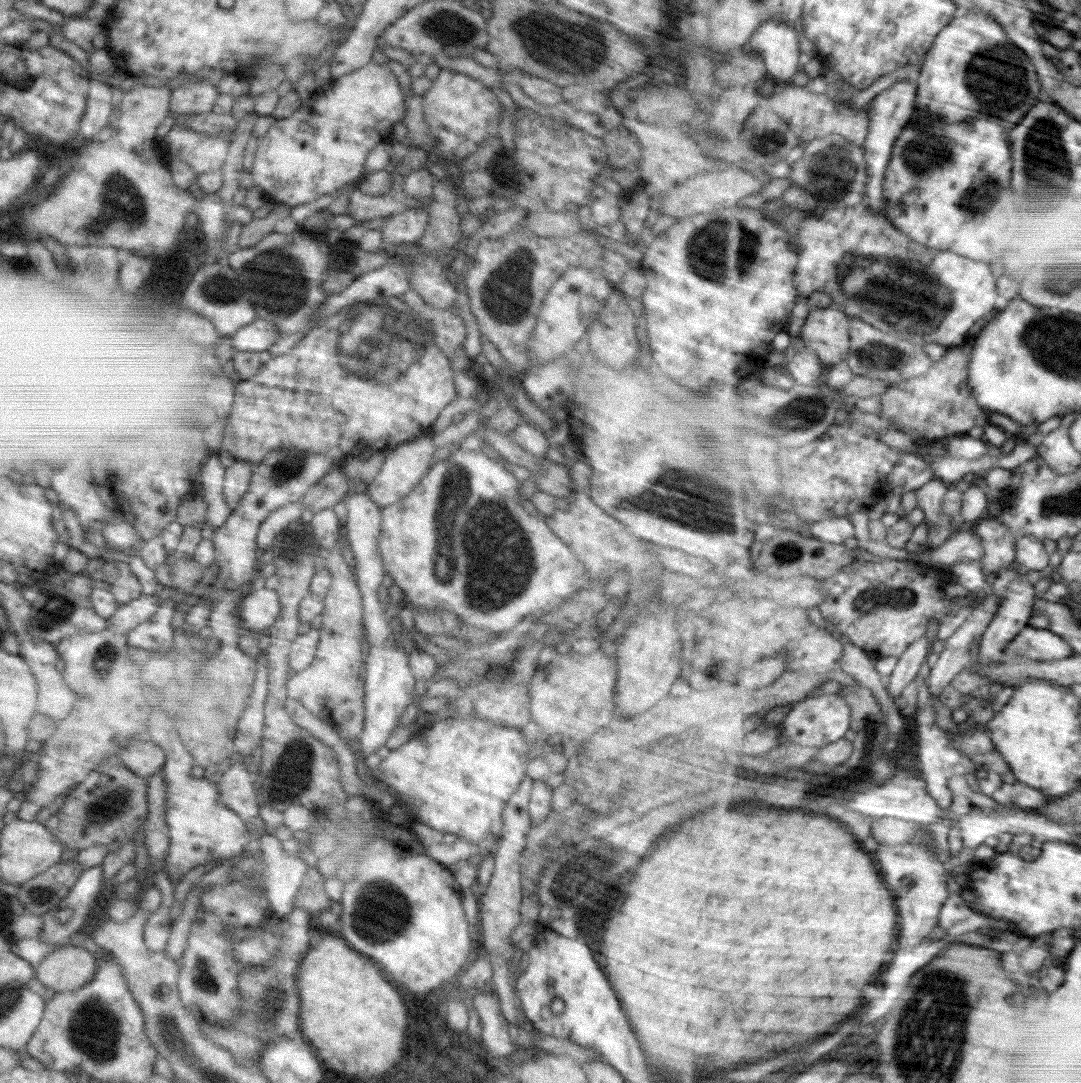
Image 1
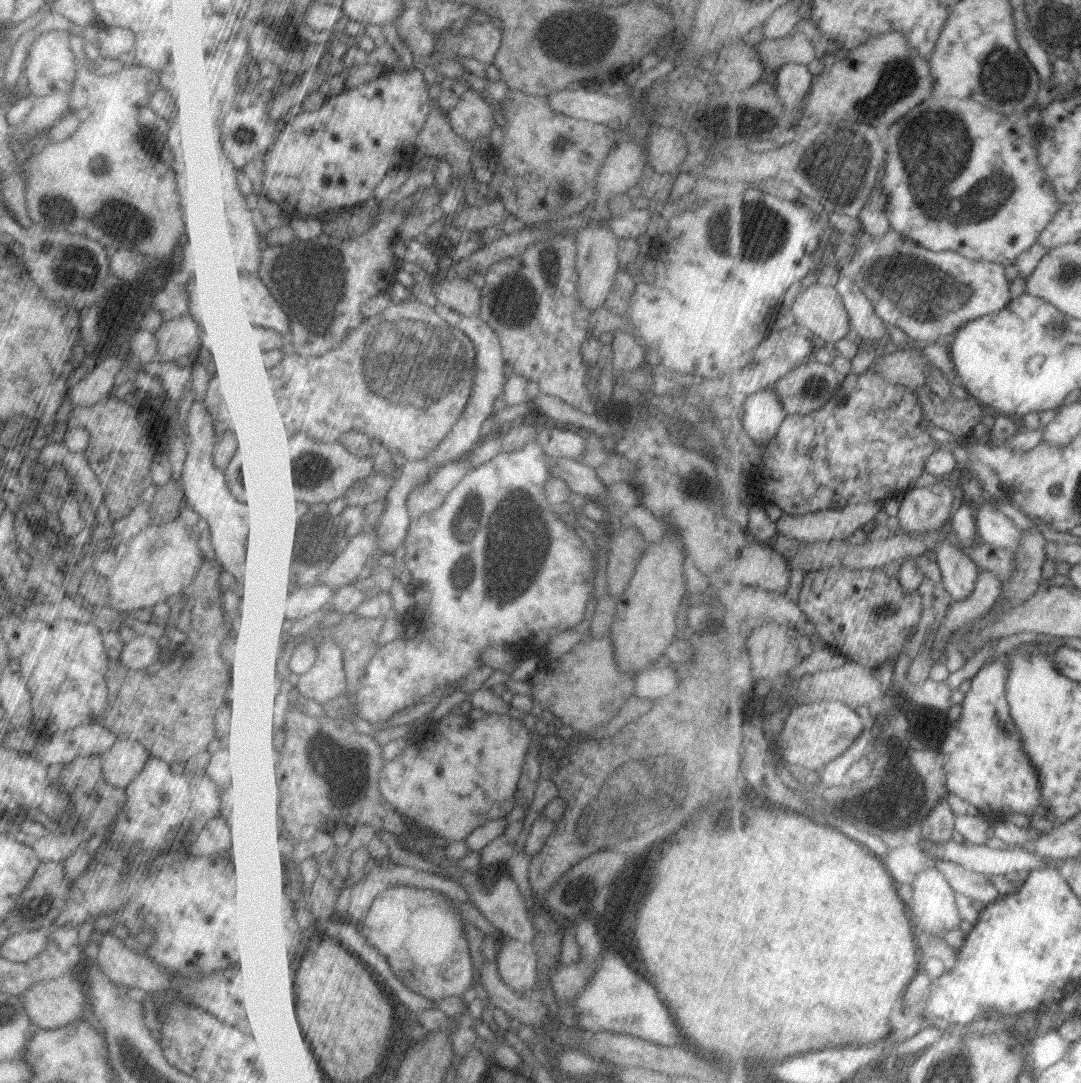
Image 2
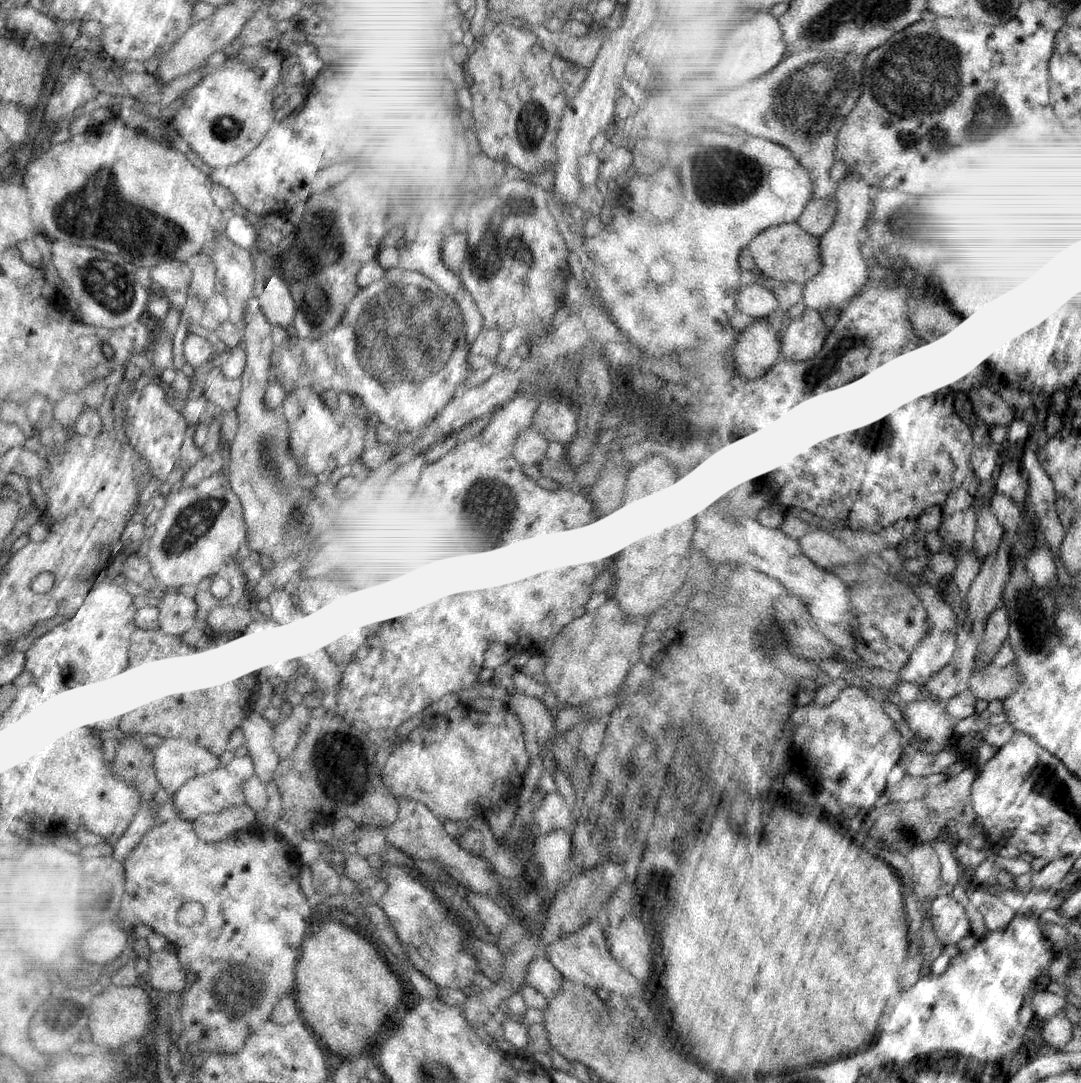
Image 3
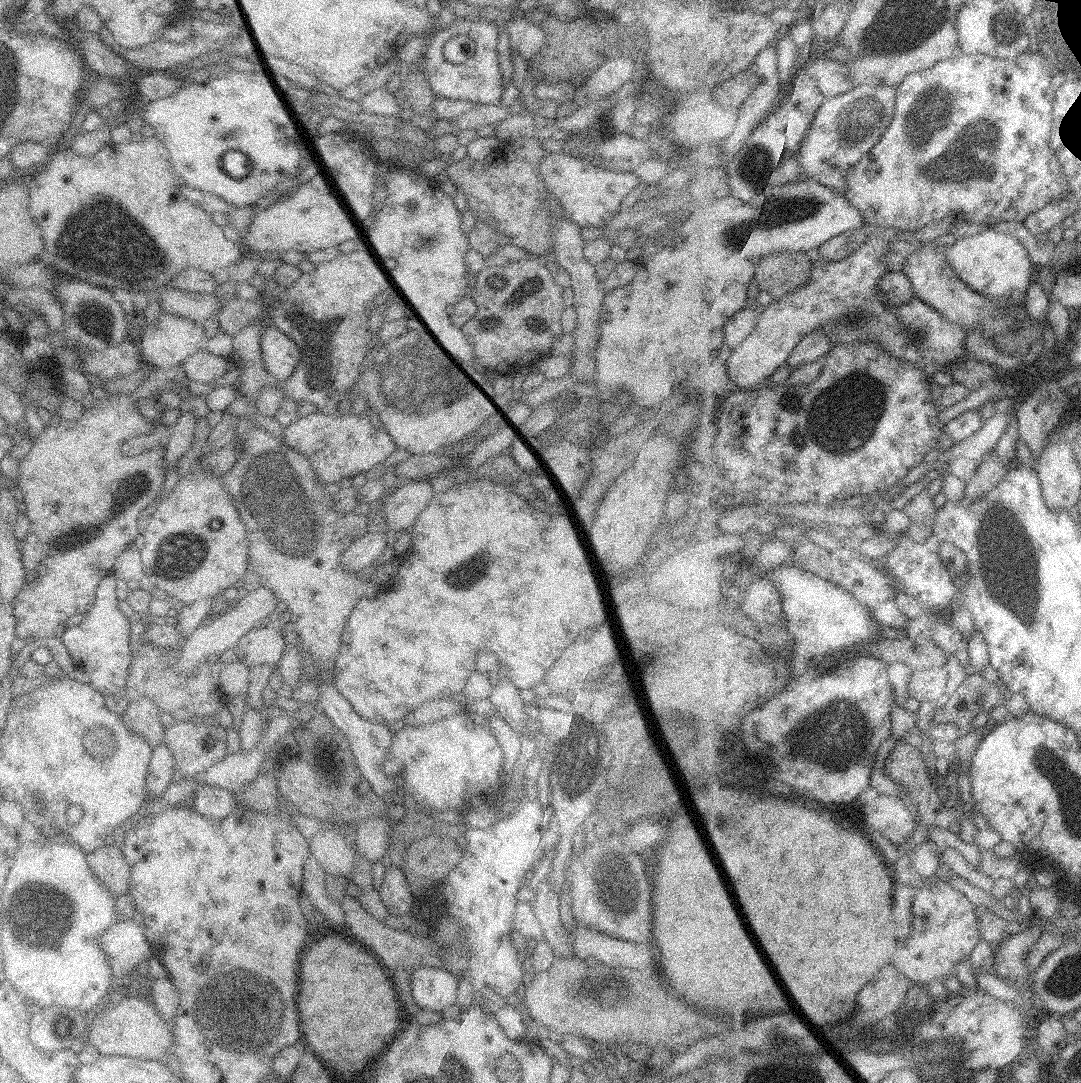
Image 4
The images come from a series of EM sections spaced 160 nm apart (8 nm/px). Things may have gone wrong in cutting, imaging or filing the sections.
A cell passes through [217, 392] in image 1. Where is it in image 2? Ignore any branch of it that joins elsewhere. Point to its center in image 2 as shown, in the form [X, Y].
[204, 488]

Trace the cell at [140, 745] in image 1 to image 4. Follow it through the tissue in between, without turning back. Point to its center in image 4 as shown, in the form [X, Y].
[191, 746]

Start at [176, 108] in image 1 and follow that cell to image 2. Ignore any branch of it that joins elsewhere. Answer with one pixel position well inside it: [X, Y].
[214, 77]

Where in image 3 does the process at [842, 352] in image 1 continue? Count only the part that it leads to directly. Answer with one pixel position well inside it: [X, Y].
[787, 253]

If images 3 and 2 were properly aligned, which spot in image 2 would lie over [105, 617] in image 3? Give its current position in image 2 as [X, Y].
[73, 644]

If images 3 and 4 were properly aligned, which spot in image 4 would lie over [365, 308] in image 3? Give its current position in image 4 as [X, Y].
[370, 352]

